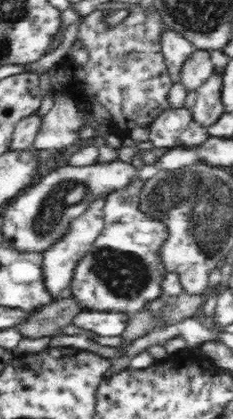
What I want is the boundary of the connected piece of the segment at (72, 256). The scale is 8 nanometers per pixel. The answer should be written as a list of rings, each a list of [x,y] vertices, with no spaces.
[[[103,199],[91,204],[90,208],[71,224],[67,235],[41,254],[43,288],[47,290],[51,299],[55,300],[55,297],[59,297],[59,293],[63,289],[72,285],[77,264],[85,257],[91,243],[95,241],[95,237],[99,235],[99,231],[103,227],[103,210],[101,207],[103,207]]]

